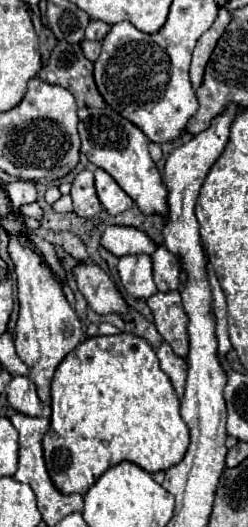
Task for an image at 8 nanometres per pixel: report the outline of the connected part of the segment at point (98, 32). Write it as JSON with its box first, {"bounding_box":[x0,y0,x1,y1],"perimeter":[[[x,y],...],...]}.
{"bounding_box":[85,19,111,41],"perimeter":[[[91,19],[89,25],[87,25],[87,31],[85,31],[85,39],[89,39],[89,41],[93,41],[93,39],[103,39],[109,29],[111,29],[111,27],[109,27],[105,21]]]}

